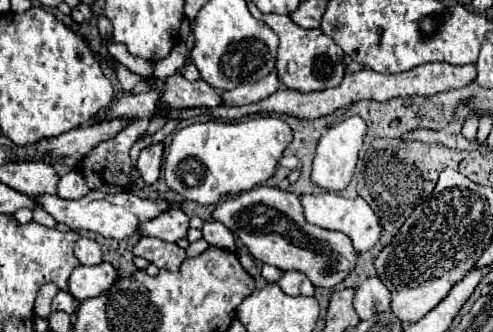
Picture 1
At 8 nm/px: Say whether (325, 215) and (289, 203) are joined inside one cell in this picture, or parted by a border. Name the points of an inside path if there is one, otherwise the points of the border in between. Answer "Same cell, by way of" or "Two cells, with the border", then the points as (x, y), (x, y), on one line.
Two cells, with the border (300, 196), (306, 221), (309, 221), (312, 225), (322, 227), (322, 229), (345, 233), (350, 237), (354, 249), (360, 255)

